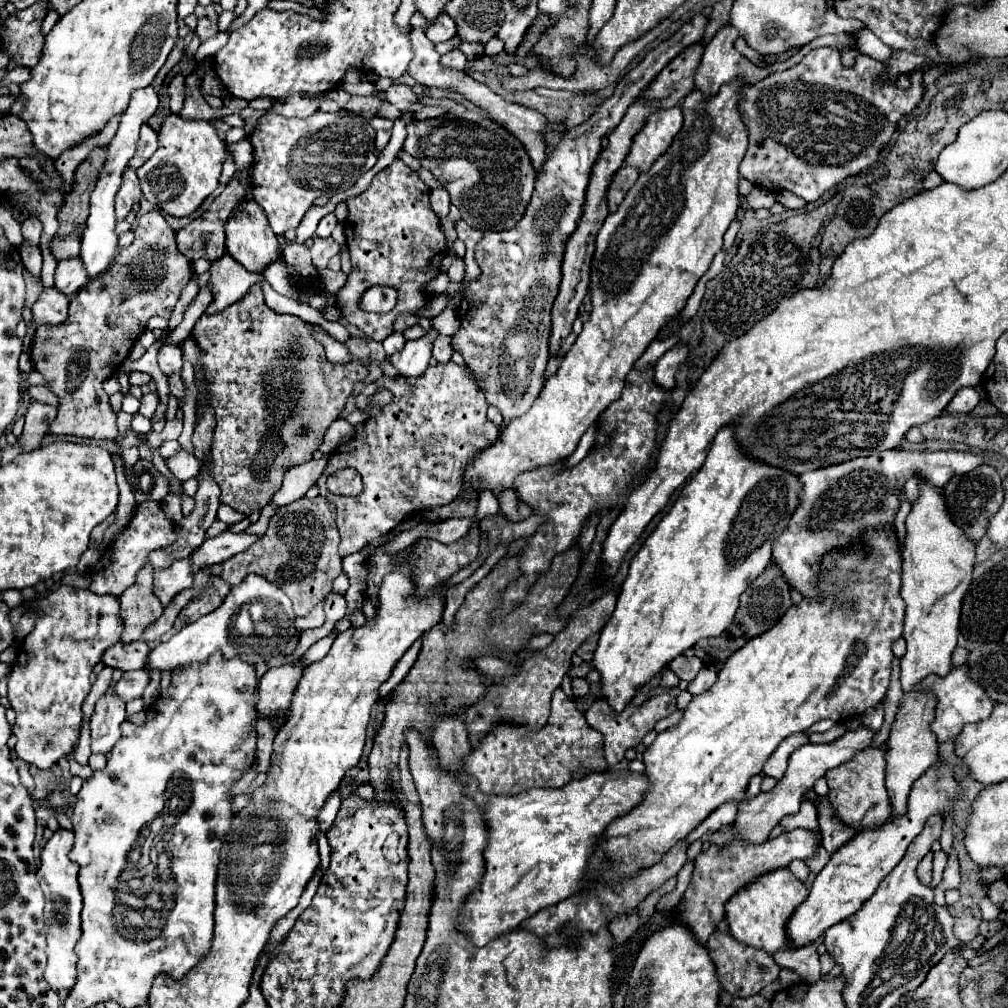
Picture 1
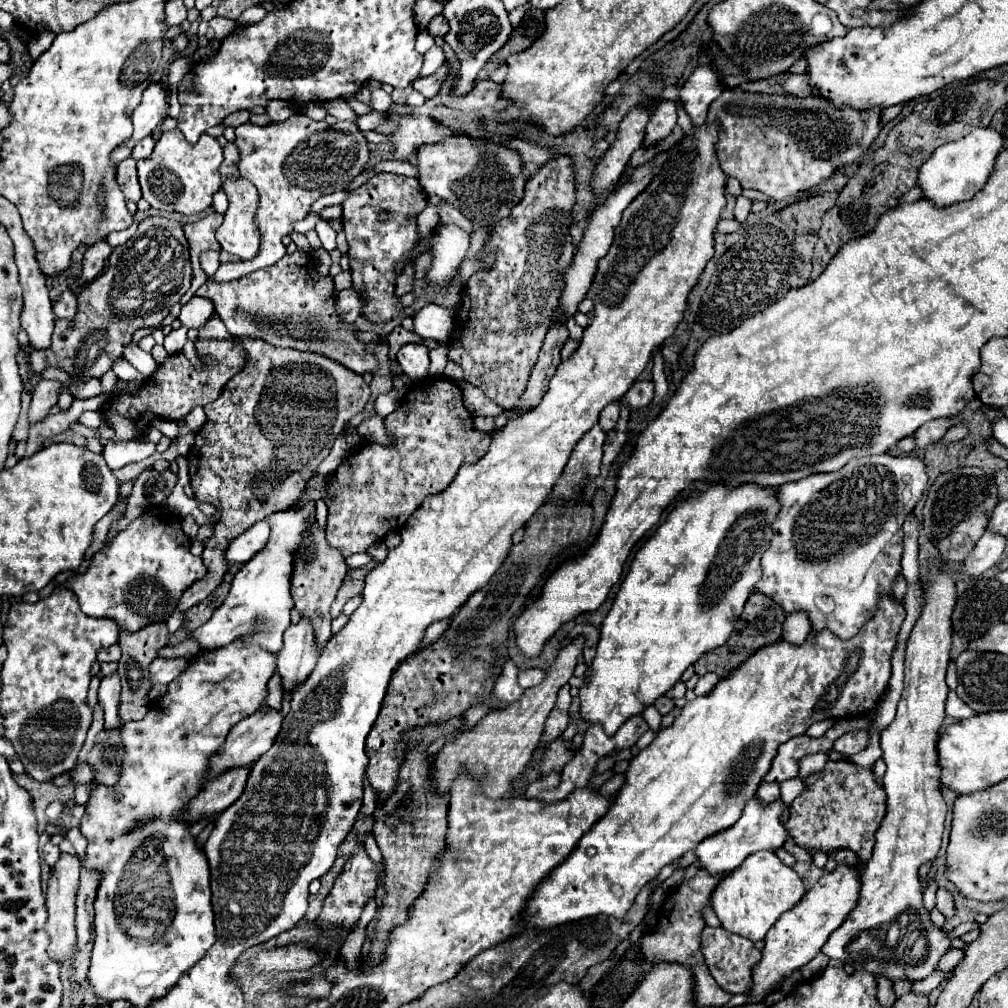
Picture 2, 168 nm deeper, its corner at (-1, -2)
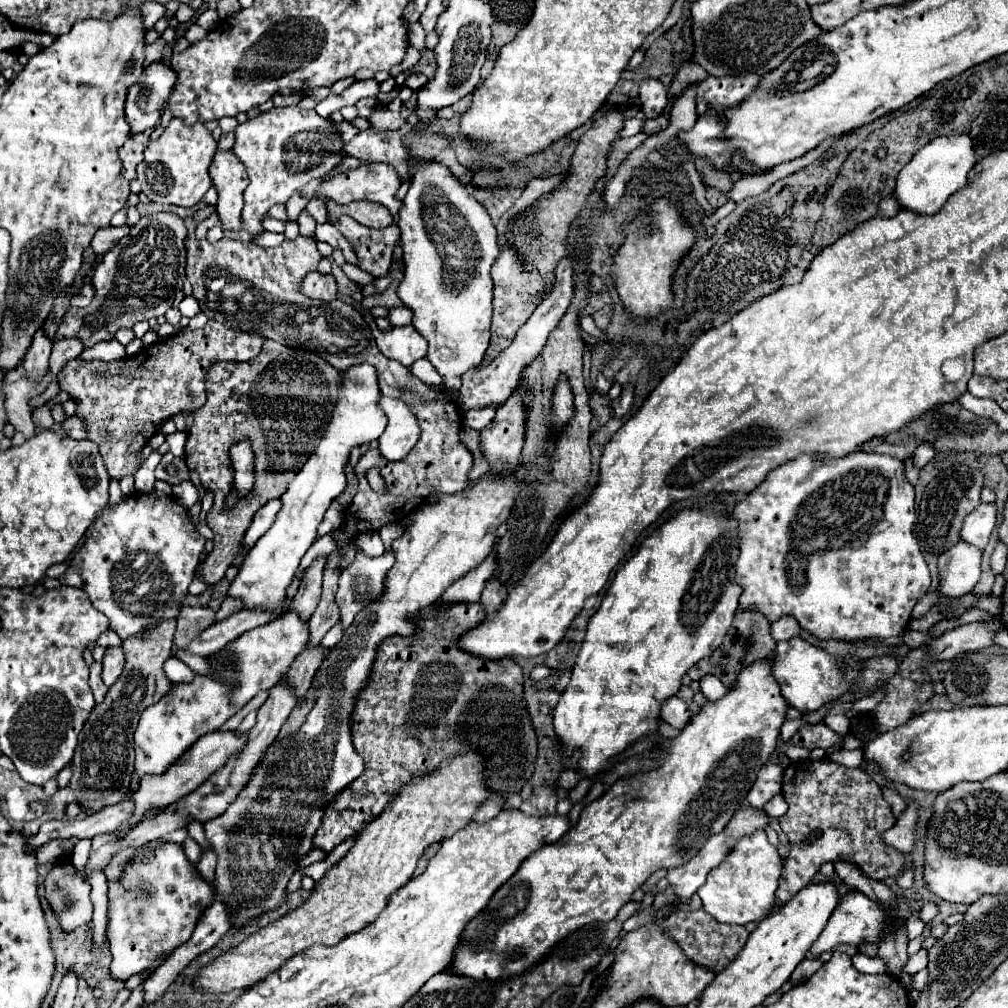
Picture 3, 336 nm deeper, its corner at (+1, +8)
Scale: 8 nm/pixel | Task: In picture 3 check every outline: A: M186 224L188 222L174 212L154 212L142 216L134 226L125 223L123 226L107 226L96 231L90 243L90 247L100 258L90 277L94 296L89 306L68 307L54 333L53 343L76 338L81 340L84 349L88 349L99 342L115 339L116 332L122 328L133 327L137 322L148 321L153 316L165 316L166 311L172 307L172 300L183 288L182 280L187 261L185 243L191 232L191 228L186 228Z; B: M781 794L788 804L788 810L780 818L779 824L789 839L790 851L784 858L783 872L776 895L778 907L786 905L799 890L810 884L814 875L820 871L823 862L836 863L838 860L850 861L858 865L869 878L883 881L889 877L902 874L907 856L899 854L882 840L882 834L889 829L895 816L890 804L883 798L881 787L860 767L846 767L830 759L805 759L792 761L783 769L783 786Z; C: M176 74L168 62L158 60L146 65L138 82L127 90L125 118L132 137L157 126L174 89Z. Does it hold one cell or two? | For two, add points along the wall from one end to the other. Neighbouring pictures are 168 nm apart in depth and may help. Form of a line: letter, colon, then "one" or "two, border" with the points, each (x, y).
A: two, border (131, 226), (129, 232), (100, 258)
B: one
C: one

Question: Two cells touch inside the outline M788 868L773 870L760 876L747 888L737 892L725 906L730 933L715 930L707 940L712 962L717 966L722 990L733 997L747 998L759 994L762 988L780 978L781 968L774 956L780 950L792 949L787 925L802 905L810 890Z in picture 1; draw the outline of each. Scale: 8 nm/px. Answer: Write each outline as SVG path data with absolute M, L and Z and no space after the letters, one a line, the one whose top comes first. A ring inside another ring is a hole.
M788 868L773 870L760 876L747 888L737 892L725 906L729 931L737 941L755 949L763 949L771 957L777 952L792 949L787 925L791 916L802 905L810 890Z
M715 930L706 942L710 950L712 962L717 966L717 975L720 978L722 990L726 990L733 997L747 998L759 994L762 988L773 984L780 978L781 968L763 949L755 949L737 941L731 933Z

